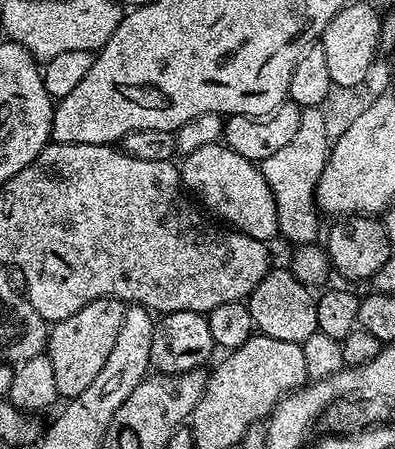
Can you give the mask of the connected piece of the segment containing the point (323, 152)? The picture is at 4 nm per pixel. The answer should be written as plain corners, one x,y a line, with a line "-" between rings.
304,106
300,126
297,127
297,133
293,135
292,141
278,150
276,154
260,162
259,165
274,195
278,232
283,237
285,235
296,246
314,244
318,240
319,219
316,211
315,191
331,146
331,134
329,135
323,112
325,111
320,106

